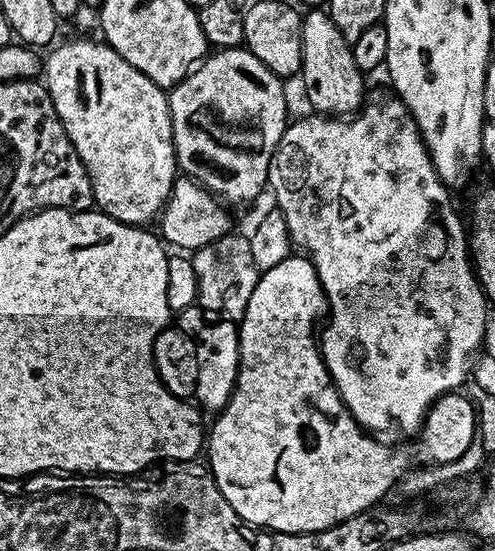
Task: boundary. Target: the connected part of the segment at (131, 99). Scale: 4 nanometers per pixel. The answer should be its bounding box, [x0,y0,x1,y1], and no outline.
[44,41,180,227]

